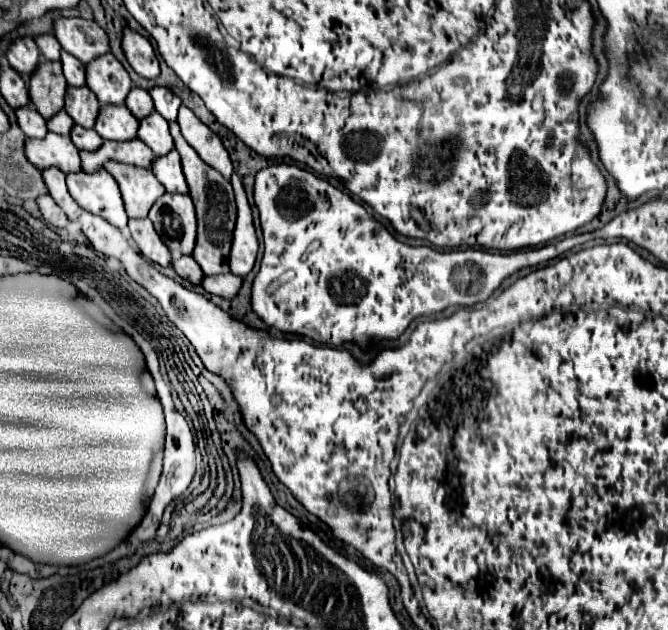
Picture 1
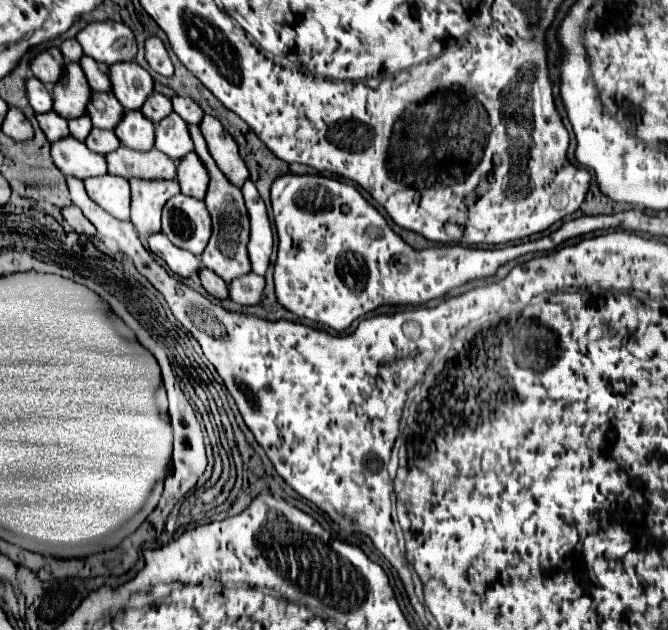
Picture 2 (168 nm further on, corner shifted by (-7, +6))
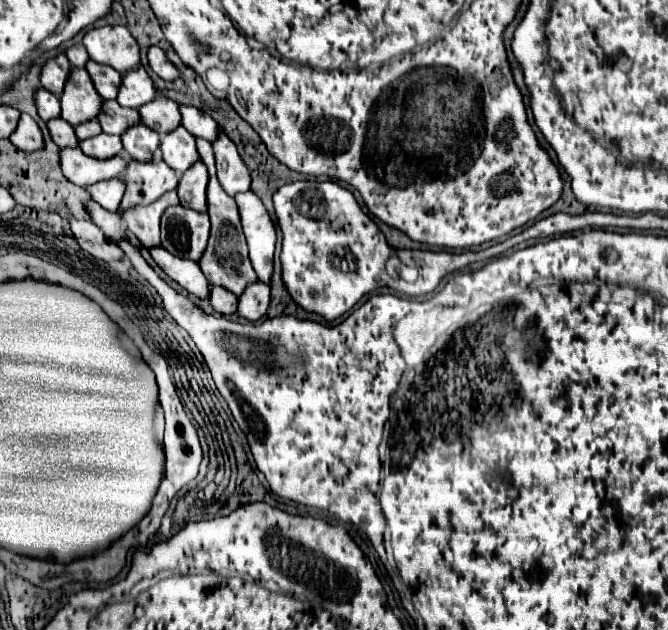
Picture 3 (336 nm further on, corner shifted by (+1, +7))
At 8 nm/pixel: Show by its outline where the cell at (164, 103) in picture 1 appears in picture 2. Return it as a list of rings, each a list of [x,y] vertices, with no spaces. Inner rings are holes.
[[[173,96],[173,110],[187,122],[187,124],[199,124],[199,116],[203,116],[203,110],[197,102],[183,96]]]

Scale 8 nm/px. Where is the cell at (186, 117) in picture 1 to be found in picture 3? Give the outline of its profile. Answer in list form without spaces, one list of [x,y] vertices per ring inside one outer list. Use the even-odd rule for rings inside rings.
[[[219,133],[219,143],[213,145],[217,159],[217,177],[227,195],[235,197],[237,193],[245,193],[251,189],[251,173],[237,153],[235,143],[227,139],[225,133]]]

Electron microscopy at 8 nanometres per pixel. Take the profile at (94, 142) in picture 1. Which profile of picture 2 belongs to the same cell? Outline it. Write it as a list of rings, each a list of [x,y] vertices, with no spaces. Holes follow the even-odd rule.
[[[93,128],[85,140],[87,148],[97,152],[97,154],[107,154],[107,152],[113,152],[115,148],[119,148],[119,140],[117,136],[111,132],[111,130],[99,130],[99,128]]]

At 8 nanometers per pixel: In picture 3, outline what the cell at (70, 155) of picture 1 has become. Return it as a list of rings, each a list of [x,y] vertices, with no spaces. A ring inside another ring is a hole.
[[[79,147],[63,149],[61,167],[63,167],[63,175],[71,183],[87,187],[97,181],[119,177],[127,169],[127,157],[115,155],[111,159],[95,159],[95,157],[83,155]]]

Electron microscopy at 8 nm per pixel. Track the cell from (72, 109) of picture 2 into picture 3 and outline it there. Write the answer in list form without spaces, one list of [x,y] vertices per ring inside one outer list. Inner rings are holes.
[[[73,69],[71,79],[67,79],[67,87],[61,95],[61,117],[73,127],[85,121],[95,119],[101,113],[103,99],[95,91],[91,77],[85,69]]]

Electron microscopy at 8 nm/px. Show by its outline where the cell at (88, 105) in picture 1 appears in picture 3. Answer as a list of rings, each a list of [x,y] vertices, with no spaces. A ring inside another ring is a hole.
[[[103,101],[103,115],[99,115],[97,121],[101,123],[103,133],[123,135],[129,127],[141,123],[141,115],[139,111],[119,107],[117,101]]]

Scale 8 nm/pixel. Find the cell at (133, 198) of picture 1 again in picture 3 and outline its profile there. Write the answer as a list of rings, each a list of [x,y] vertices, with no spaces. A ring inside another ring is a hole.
[[[171,191],[171,193],[163,195],[163,199],[157,199],[151,207],[133,207],[131,211],[127,211],[123,215],[123,219],[127,223],[127,229],[141,241],[141,245],[145,249],[161,245],[159,223],[161,223],[161,215],[171,205],[179,205],[177,191]]]

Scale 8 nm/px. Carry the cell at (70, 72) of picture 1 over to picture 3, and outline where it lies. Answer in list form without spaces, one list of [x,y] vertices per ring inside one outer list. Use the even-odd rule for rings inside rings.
[[[95,61],[87,63],[87,71],[95,83],[95,89],[99,91],[99,95],[103,95],[103,99],[115,99],[117,91],[121,87],[121,73],[115,71],[113,67],[107,65],[99,65]]]

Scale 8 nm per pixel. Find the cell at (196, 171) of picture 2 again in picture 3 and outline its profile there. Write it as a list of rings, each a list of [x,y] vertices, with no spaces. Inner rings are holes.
[[[195,163],[195,167],[191,167],[191,171],[185,171],[181,175],[177,193],[181,199],[183,207],[189,207],[193,211],[207,211],[207,197],[205,197],[205,189],[207,189],[207,167],[203,163]]]

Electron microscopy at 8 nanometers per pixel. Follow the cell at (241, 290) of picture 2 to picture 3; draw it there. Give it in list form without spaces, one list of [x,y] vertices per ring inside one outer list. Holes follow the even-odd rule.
[[[251,283],[247,291],[239,297],[239,315],[247,321],[259,321],[271,303],[271,287],[267,283]]]

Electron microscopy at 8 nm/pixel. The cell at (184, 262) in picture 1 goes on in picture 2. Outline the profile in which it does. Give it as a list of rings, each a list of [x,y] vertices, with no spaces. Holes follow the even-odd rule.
[[[201,268],[199,270],[199,278],[201,278],[201,284],[203,288],[213,294],[215,298],[229,298],[227,296],[227,282],[219,280],[219,276],[215,276],[215,272],[207,270],[207,268]]]

